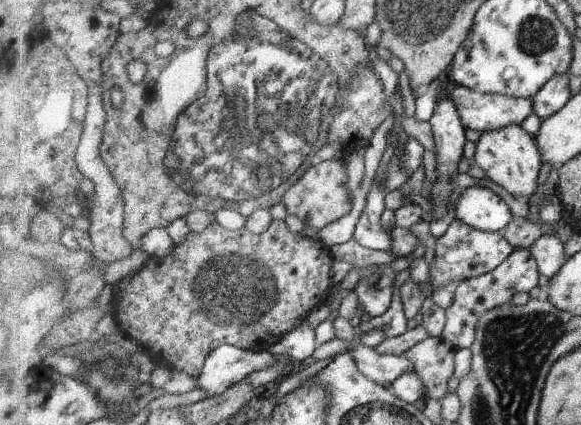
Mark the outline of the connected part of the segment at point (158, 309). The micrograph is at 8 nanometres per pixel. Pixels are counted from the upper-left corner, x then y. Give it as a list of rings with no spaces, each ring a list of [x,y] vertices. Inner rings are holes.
[[[274,219],[269,229],[263,233],[255,233],[255,231],[251,231],[247,226],[243,227],[243,229],[239,229],[239,231],[233,231],[233,229],[223,227],[223,225],[217,221],[203,232],[191,231],[187,239],[188,241],[178,245],[171,255],[167,257],[151,257],[150,262],[139,273],[136,273],[133,277],[129,277],[129,279],[125,281],[121,281],[122,285],[120,285],[120,287],[122,289],[118,293],[120,298],[115,316],[120,324],[126,326],[128,334],[130,334],[132,338],[137,339],[137,341],[141,341],[143,349],[153,355],[153,362],[166,364],[179,371],[184,371],[191,377],[199,378],[211,353],[219,349],[222,345],[227,345],[227,343],[245,347],[245,345],[247,345],[245,341],[251,341],[251,337],[253,337],[253,339],[257,339],[257,343],[251,345],[253,349],[257,347],[257,349],[268,350],[271,345],[279,341],[285,333],[289,333],[289,331],[295,329],[302,320],[305,320],[312,310],[323,304],[331,289],[329,285],[331,283],[331,273],[329,272],[331,271],[334,259],[329,247],[321,242],[321,240],[313,241],[313,239],[307,239],[307,237],[302,234],[293,233],[293,231],[287,227],[285,220]]]

